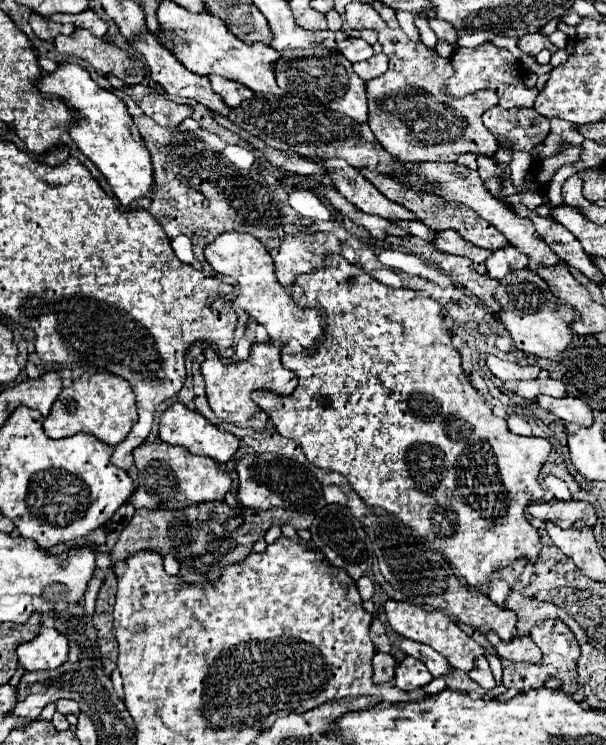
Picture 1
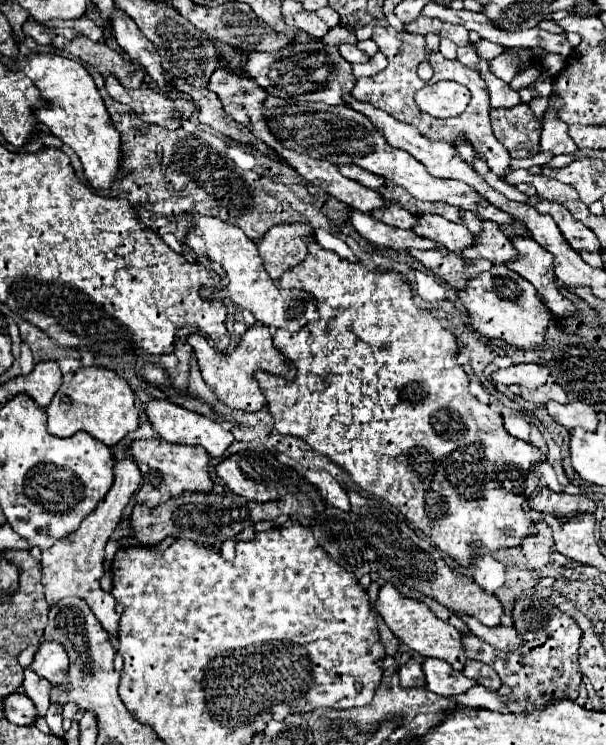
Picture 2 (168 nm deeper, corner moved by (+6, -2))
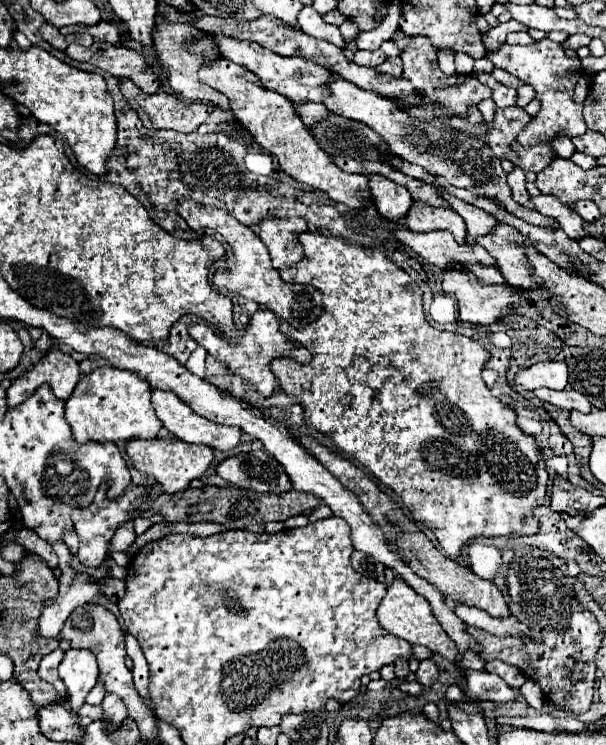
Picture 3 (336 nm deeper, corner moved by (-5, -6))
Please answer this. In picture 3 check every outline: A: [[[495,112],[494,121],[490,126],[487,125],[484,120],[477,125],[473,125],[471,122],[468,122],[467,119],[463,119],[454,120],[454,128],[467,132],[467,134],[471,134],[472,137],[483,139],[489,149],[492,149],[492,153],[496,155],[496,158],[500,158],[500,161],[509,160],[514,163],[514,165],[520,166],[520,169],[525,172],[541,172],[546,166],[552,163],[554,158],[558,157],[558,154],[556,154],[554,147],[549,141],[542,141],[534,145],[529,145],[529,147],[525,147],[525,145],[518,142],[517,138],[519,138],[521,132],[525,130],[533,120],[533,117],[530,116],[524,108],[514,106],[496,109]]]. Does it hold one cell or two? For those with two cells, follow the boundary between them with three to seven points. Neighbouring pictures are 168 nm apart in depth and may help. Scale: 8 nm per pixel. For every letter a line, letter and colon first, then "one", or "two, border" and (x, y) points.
A: one

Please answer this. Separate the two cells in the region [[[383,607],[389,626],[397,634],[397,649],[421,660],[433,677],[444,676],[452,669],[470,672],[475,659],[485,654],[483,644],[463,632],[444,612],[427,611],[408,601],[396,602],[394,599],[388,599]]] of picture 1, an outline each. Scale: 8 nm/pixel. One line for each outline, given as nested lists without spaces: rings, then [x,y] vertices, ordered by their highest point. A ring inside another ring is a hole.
[[[388,599],[383,607],[389,626],[397,635],[427,644],[427,646],[439,652],[441,656],[444,656],[452,669],[470,672],[475,659],[485,654],[483,644],[476,642],[466,632],[463,632],[444,612],[439,610],[427,611],[413,603],[408,603],[408,601],[396,602],[394,599]]]
[[[397,635],[395,646],[401,652],[407,654],[407,656],[421,660],[427,666],[428,671],[431,672],[433,677],[444,676],[452,670],[451,665],[445,657],[427,646],[427,644],[415,642],[415,640],[409,640],[409,638]]]

